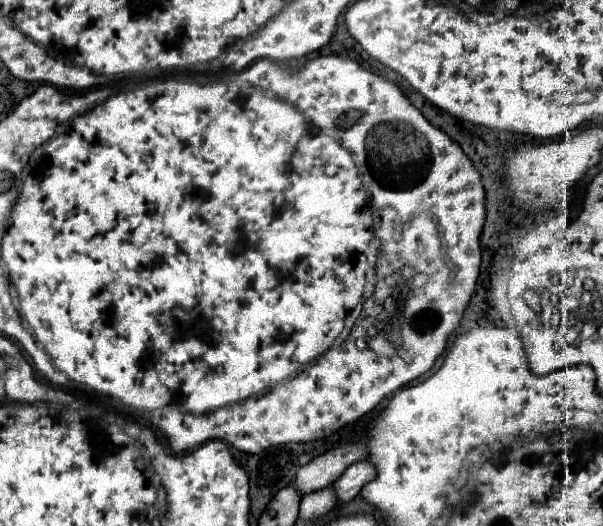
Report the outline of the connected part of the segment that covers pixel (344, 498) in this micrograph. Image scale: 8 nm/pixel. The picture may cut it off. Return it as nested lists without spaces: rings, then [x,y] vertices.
[[[360,460],[346,468],[346,472],[332,484],[332,490],[336,492],[336,498],[340,504],[350,502],[358,496],[364,484],[368,484],[376,476],[376,468],[368,460]]]

